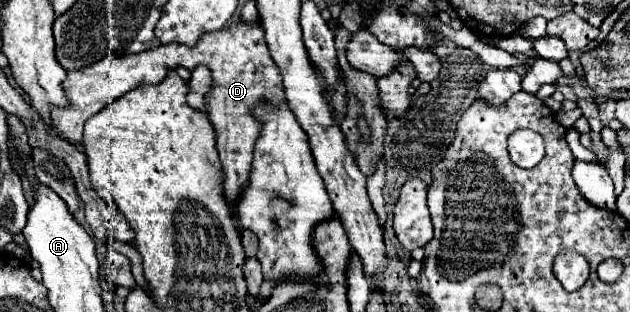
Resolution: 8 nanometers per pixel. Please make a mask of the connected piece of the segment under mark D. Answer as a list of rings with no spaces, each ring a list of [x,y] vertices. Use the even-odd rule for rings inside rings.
[[[233,24],[229,28],[223,28],[223,32],[211,32],[211,36],[203,36],[203,40],[199,40],[199,48],[183,48],[183,44],[169,44],[139,54],[105,56],[97,64],[91,64],[81,70],[71,70],[63,80],[63,90],[69,104],[51,106],[51,126],[65,140],[81,144],[85,120],[97,114],[105,104],[123,96],[131,88],[137,88],[141,82],[151,84],[163,80],[169,68],[183,66],[192,71],[198,65],[207,66],[213,74],[213,86],[205,96],[205,108],[217,134],[217,152],[223,170],[223,194],[227,204],[235,208],[239,200],[237,194],[245,188],[245,182],[249,180],[253,164],[253,146],[261,136],[263,128],[263,124],[255,120],[251,110],[257,102],[285,102],[281,72],[269,56],[263,28],[259,24]]]

